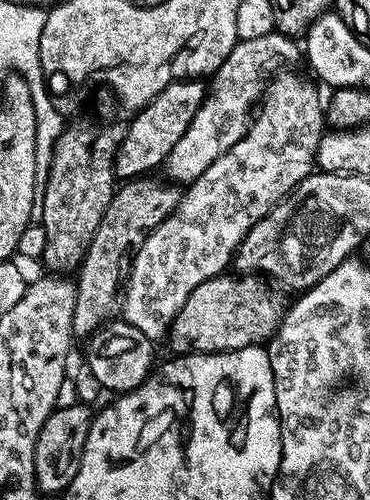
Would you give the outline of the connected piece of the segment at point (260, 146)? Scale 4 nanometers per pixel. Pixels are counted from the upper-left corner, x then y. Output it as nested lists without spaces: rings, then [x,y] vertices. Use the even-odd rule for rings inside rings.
[[[279,73],[267,82],[258,105],[261,113],[255,114],[242,140],[190,182],[174,211],[150,231],[134,259],[122,317],[153,343],[169,336],[178,311],[194,289],[206,279],[221,276],[254,226],[317,168],[318,143],[326,132],[325,98],[320,98],[315,80]]]

